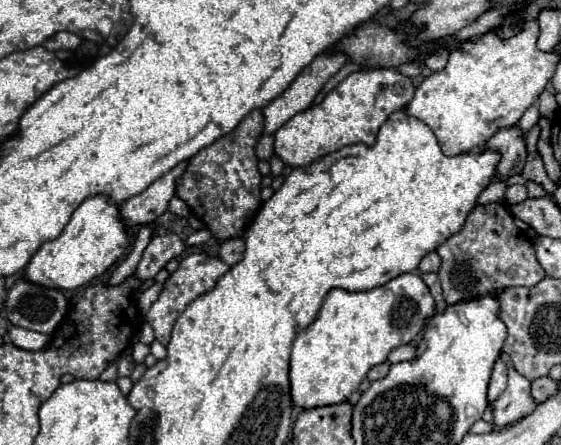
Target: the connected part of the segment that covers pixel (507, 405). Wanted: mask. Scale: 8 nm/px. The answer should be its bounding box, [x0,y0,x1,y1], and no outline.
[490,354,540,428]

